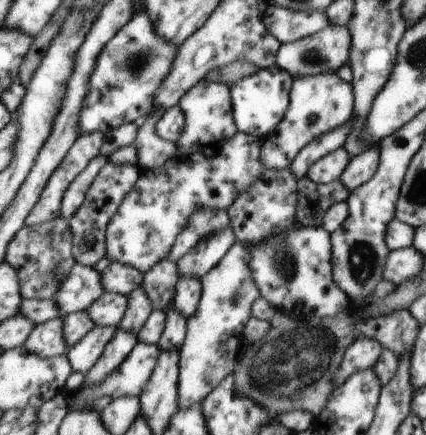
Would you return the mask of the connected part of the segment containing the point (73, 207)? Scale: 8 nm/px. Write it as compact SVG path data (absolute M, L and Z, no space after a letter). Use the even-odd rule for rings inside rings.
M98 155L71 182L62 198L61 218L69 220L80 209L91 183L95 180L95 177L100 173L101 168L106 165L108 160L109 158Z

